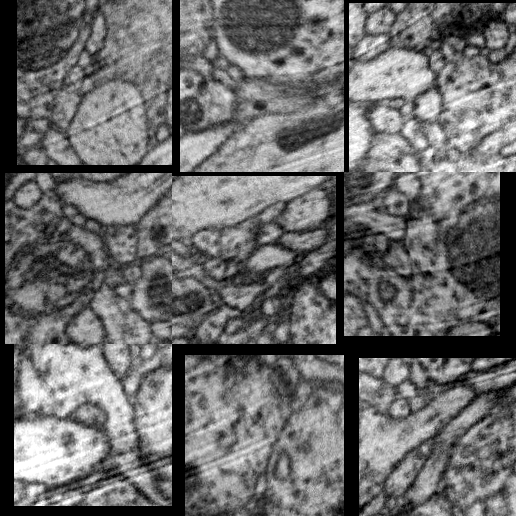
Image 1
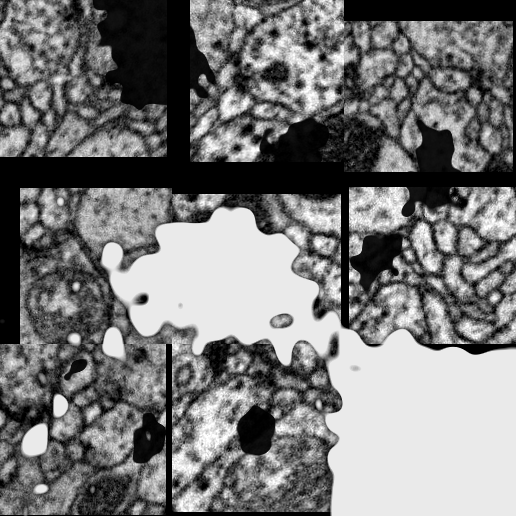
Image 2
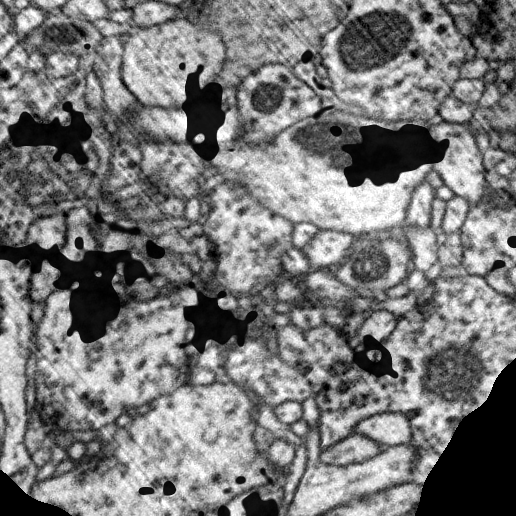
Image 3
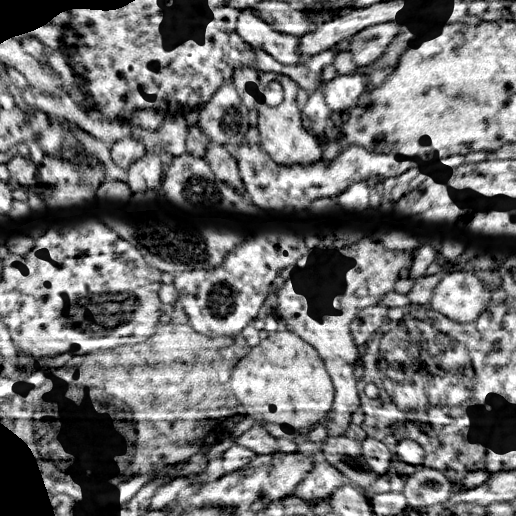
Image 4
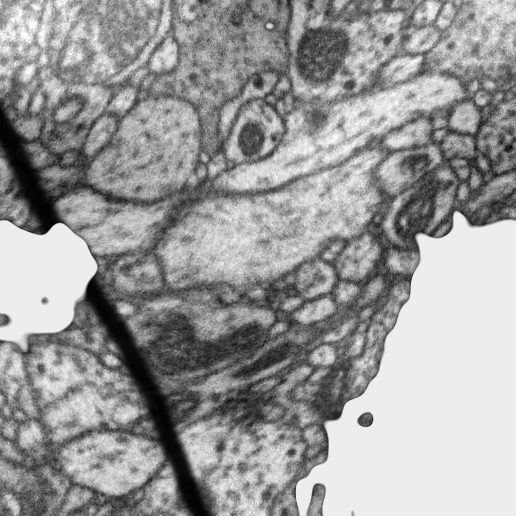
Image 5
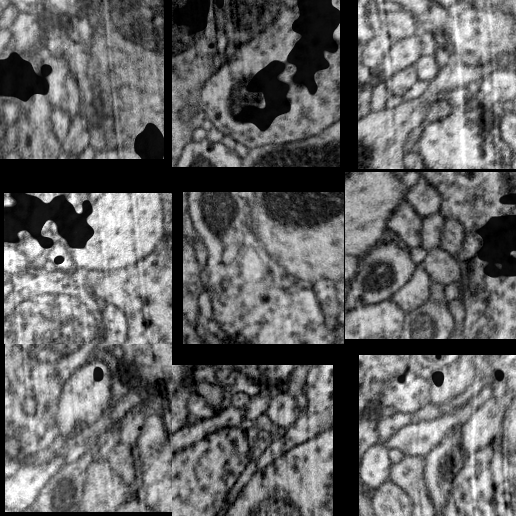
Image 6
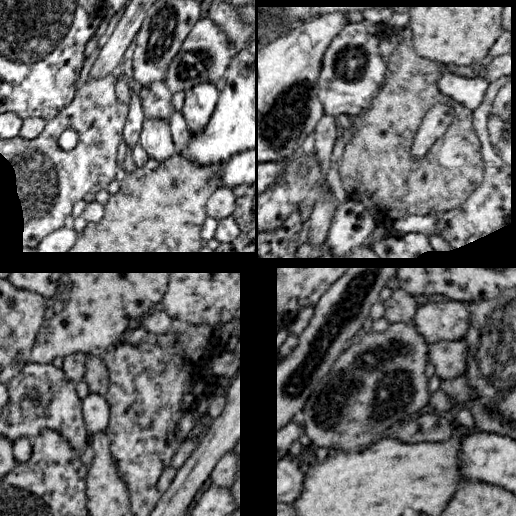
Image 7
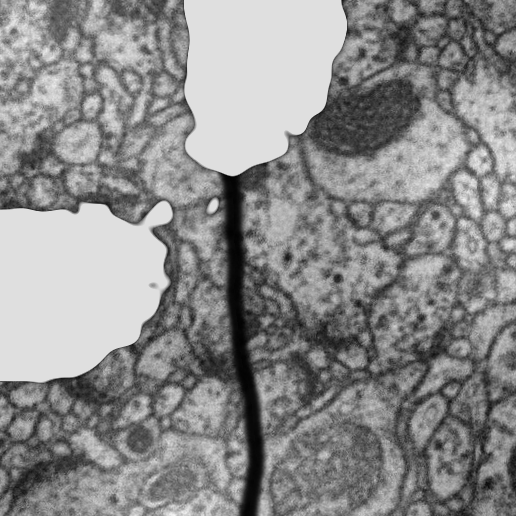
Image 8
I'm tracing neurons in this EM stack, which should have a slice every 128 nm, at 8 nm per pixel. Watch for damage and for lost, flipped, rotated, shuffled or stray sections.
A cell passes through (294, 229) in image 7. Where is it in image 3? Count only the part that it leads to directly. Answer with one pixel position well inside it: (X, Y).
(515, 25)

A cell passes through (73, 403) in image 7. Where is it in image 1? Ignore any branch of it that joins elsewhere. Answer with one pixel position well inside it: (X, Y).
(496, 379)

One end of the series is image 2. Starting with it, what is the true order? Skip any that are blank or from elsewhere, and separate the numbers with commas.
2, 8, 6, 4, 3, 1, 5, 7

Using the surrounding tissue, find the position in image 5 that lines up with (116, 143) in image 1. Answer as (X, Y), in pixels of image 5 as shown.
(163, 163)

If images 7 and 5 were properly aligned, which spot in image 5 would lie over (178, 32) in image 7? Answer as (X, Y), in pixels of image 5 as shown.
(404, 198)

